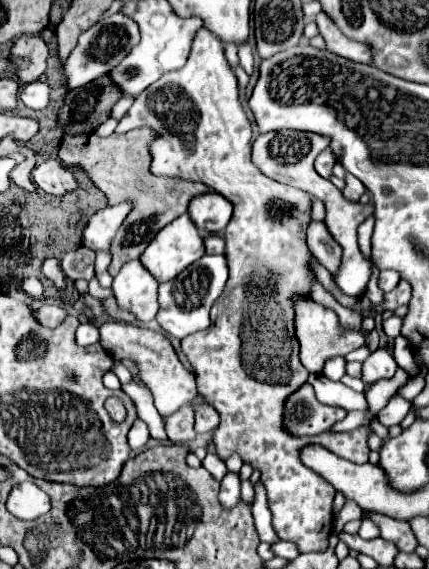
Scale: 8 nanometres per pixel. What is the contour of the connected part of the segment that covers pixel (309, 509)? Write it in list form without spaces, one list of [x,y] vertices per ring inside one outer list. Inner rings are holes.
[[[205,27],[195,33],[183,69],[165,73],[137,95],[115,127],[115,133],[127,133],[137,127],[155,131],[155,139],[149,143],[151,173],[205,183],[231,201],[233,217],[231,225],[225,227],[229,279],[223,295],[211,307],[211,327],[201,341],[199,353],[195,357],[193,353],[187,355],[195,369],[197,385],[163,333],[107,321],[99,327],[99,343],[113,359],[135,363],[141,381],[151,391],[155,407],[163,417],[175,413],[185,401],[191,401],[199,389],[211,407],[197,409],[195,433],[215,429],[213,441],[221,459],[237,451],[243,461],[249,461],[261,471],[279,539],[293,541],[301,553],[325,551],[327,535],[331,533],[335,489],[301,463],[299,449],[315,443],[353,463],[367,463],[371,451],[367,439],[373,431],[361,427],[359,433],[321,433],[312,437],[291,437],[283,431],[283,401],[309,377],[299,361],[291,295],[309,293],[311,285],[309,249],[305,245],[305,229],[311,221],[311,195],[265,177],[253,165],[251,123],[239,101],[235,73],[225,59],[223,43]],[[261,279],[265,279],[265,285],[259,285]]]

